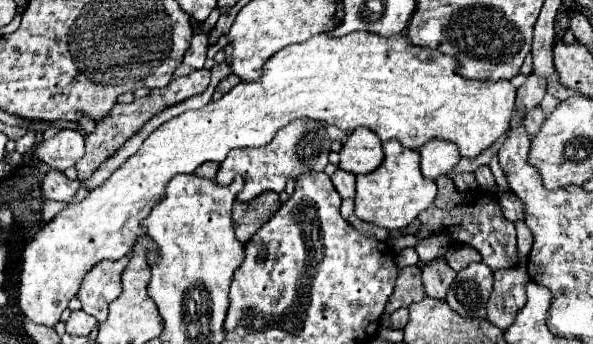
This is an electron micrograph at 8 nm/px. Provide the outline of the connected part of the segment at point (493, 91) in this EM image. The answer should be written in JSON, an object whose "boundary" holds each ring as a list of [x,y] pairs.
{"boundary":[[[353,32],[353,34],[347,34],[347,36],[341,36],[341,38],[333,38],[329,34],[317,34],[313,38],[309,38],[307,42],[299,42],[299,44],[291,44],[287,48],[283,48],[281,52],[277,52],[271,60],[267,60],[267,64],[263,66],[263,76],[257,80],[257,82],[239,82],[235,88],[231,88],[221,100],[211,100],[207,106],[199,108],[199,110],[193,110],[193,112],[183,112],[181,116],[175,116],[171,118],[169,122],[161,124],[143,144],[141,148],[127,160],[123,162],[113,174],[109,180],[105,180],[101,186],[97,186],[95,190],[89,192],[87,198],[83,198],[81,202],[77,204],[69,204],[65,210],[61,210],[47,226],[43,226],[43,230],[25,246],[25,252],[23,252],[23,272],[21,272],[21,282],[19,282],[19,306],[23,310],[23,314],[35,322],[35,324],[43,324],[43,326],[55,326],[63,314],[63,310],[69,306],[71,298],[77,296],[79,292],[79,286],[85,278],[85,274],[95,266],[99,264],[101,260],[119,260],[123,258],[125,254],[129,254],[129,250],[135,246],[135,242],[145,236],[145,228],[141,226],[141,220],[147,218],[153,210],[155,204],[159,204],[159,200],[163,200],[165,196],[165,186],[169,184],[169,180],[175,176],[175,174],[193,174],[197,166],[205,164],[205,162],[223,162],[229,154],[229,150],[233,148],[259,148],[259,146],[265,146],[269,144],[275,134],[287,126],[291,120],[295,118],[311,118],[311,120],[317,120],[317,122],[325,122],[325,124],[333,124],[341,130],[355,130],[359,126],[365,126],[365,128],[371,128],[379,138],[381,142],[387,142],[387,140],[399,140],[403,146],[407,148],[421,148],[425,142],[429,140],[447,140],[447,142],[453,142],[459,146],[461,150],[461,156],[463,158],[477,158],[483,150],[487,150],[499,136],[503,136],[509,128],[509,122],[511,122],[511,116],[513,116],[513,108],[515,108],[515,94],[517,94],[517,88],[513,88],[509,82],[479,82],[479,80],[467,80],[463,76],[457,74],[457,60],[453,56],[447,56],[439,50],[431,50],[431,48],[421,48],[421,46],[415,46],[411,44],[411,40],[405,36],[405,34],[395,34],[391,38],[385,38],[385,36],[377,36],[373,32]]]}

